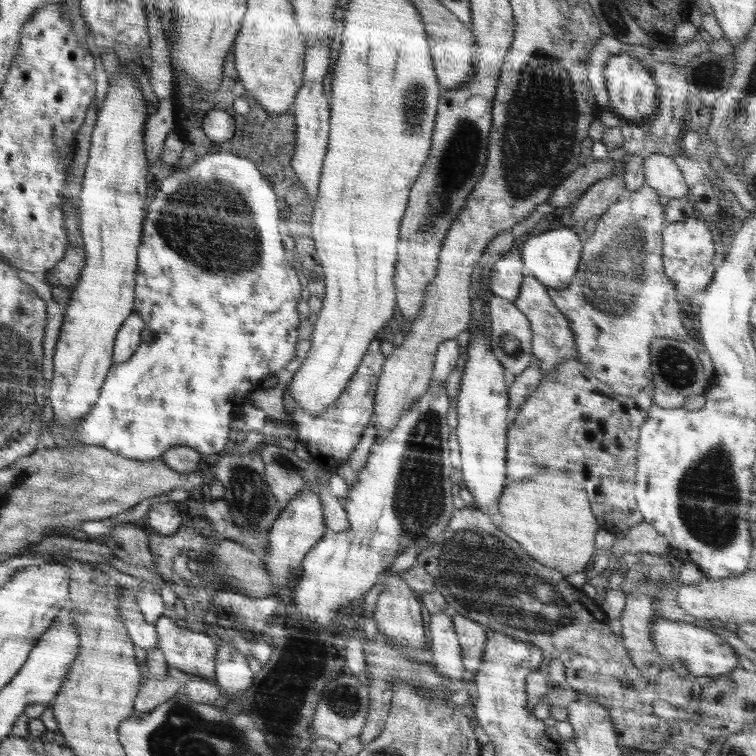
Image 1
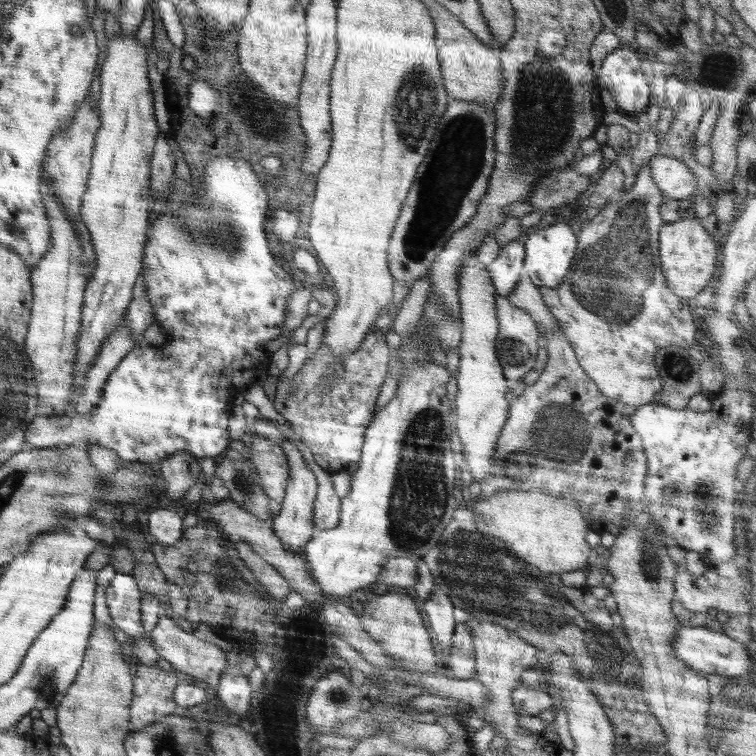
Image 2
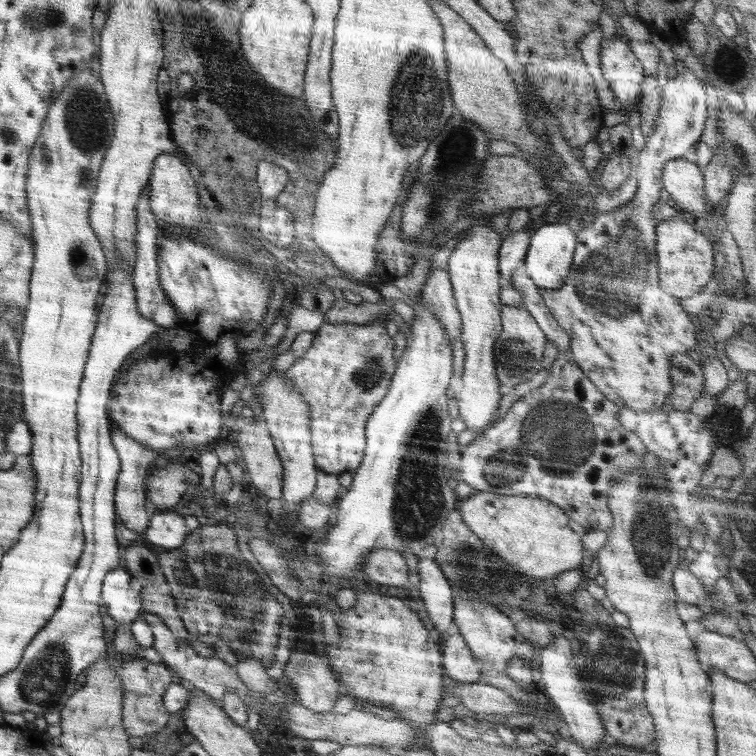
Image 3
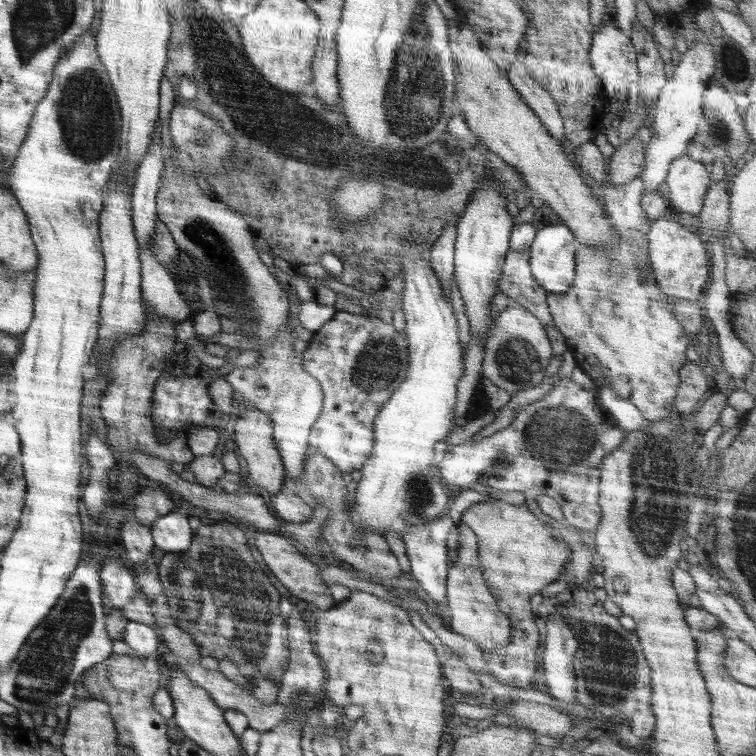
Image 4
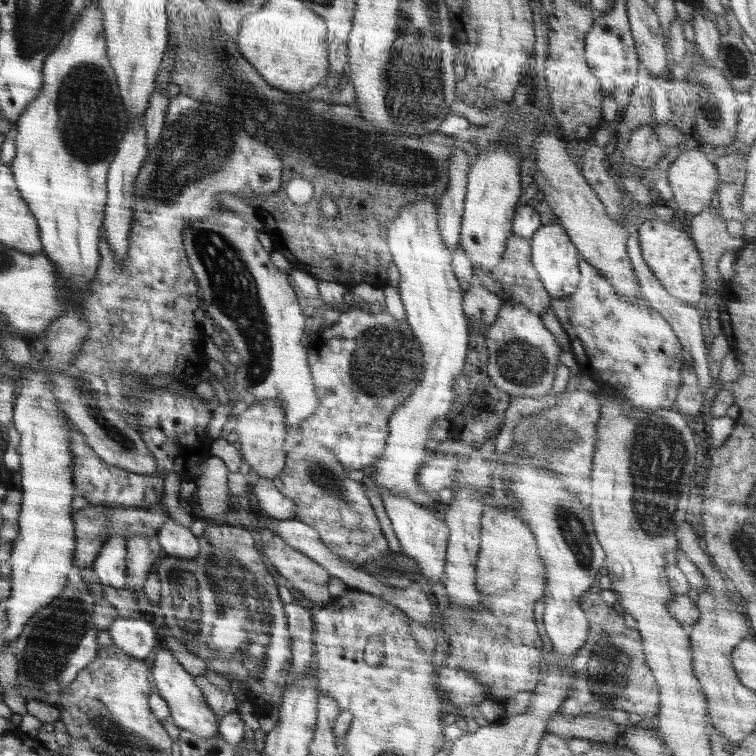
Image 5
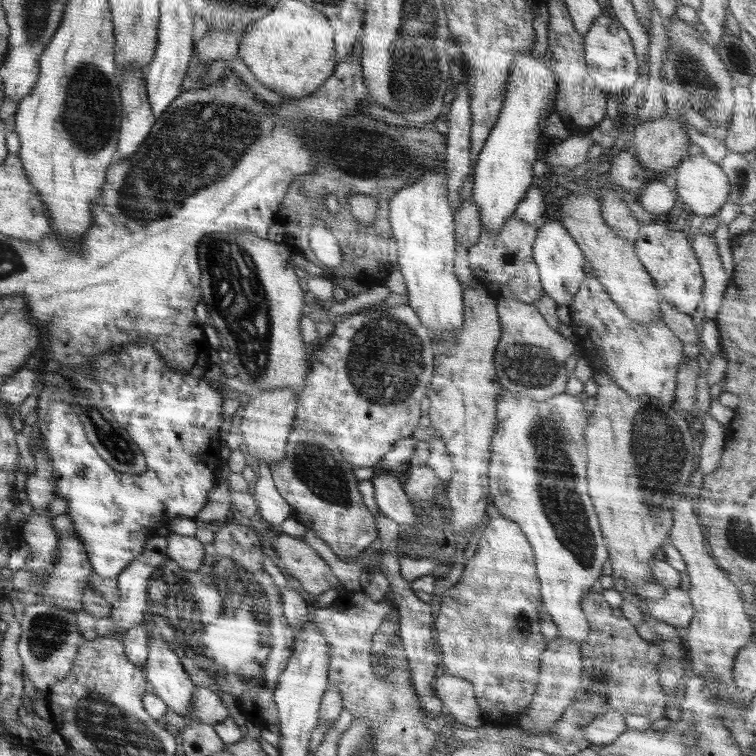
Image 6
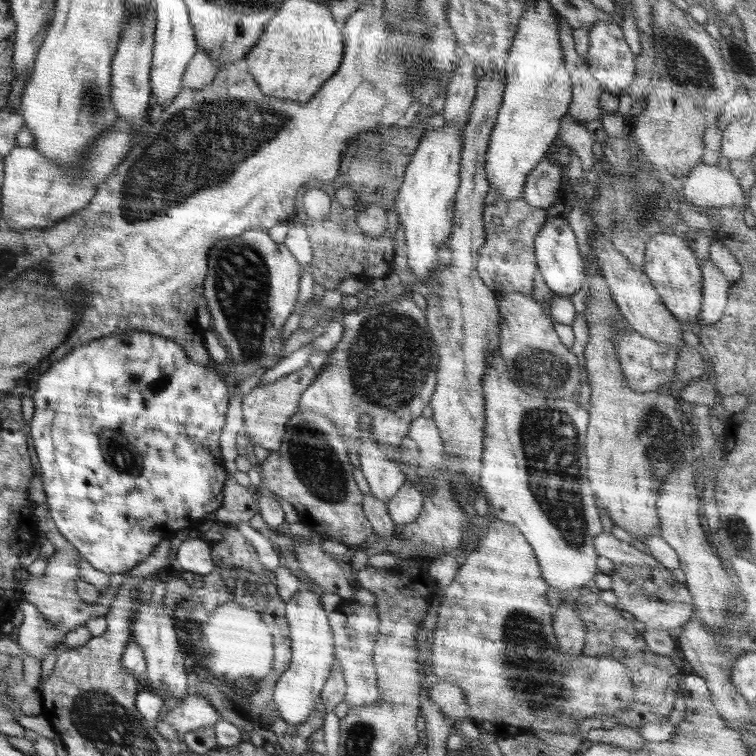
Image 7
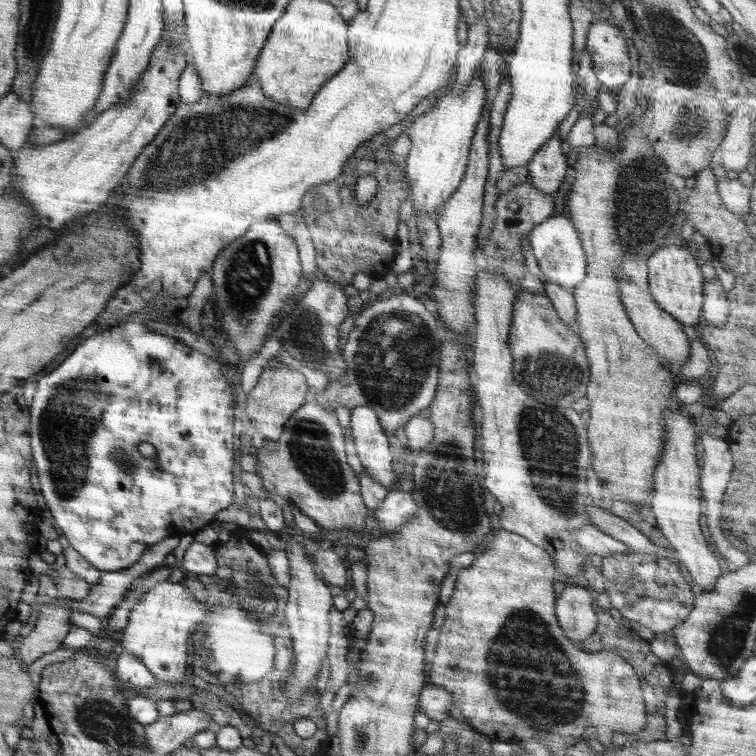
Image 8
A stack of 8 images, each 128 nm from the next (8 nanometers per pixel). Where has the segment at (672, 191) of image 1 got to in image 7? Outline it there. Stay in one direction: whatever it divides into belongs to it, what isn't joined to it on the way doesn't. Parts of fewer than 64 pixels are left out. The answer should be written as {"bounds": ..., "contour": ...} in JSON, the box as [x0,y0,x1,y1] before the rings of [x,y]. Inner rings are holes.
{"bounds":[680,162,746,212],"contour":[[[701,162],[682,179],[683,187],[680,190],[680,196],[687,203],[692,204],[694,209],[699,212],[702,209],[717,209],[722,207],[741,208],[746,201],[738,179],[728,170],[721,170],[718,165],[709,166]]]}

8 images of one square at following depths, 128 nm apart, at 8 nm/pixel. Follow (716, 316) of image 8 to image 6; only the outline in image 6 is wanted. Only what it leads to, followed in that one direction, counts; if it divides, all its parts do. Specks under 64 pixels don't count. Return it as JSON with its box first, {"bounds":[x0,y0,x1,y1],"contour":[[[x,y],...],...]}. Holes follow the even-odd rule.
{"bounds":[691,231,730,320],"contour":[[[696,231],[696,238],[692,241],[691,247],[696,253],[703,276],[703,297],[700,306],[704,307],[705,318],[714,320],[722,305],[730,277],[722,268],[713,234],[702,235]]]}

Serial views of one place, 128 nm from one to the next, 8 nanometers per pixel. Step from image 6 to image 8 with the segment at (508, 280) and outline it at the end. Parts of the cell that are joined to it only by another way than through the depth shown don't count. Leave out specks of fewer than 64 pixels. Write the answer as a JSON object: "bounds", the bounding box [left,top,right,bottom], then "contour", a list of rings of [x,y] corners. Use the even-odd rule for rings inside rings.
{"bounds":[483,180,554,281],"contour":[[[528,180],[517,184],[499,196],[495,204],[496,218],[494,228],[488,235],[483,254],[485,266],[502,267],[505,277],[509,281],[519,281],[521,274],[526,271],[524,255],[522,255],[522,238],[529,236],[529,232],[548,217],[553,216],[554,201],[550,195],[537,191]]]}

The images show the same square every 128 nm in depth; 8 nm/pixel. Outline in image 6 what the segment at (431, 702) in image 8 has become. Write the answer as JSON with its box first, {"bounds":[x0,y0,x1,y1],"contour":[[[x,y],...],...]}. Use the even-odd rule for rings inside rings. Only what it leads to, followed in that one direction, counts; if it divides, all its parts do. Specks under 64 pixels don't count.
{"bounds":[434,672,486,728],"contour":[[[440,672],[434,680],[434,691],[435,696],[448,708],[448,712],[453,714],[457,722],[472,728],[483,727],[486,724],[471,682],[447,672]]]}

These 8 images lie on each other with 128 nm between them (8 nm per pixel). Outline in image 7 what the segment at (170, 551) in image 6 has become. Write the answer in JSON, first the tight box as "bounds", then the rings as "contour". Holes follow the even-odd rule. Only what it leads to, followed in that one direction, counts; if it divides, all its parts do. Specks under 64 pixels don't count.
{"bounds":[176,538,214,575],"contour":[[[199,538],[184,540],[177,550],[176,568],[200,575],[209,574],[214,569],[211,545],[212,543]]]}

